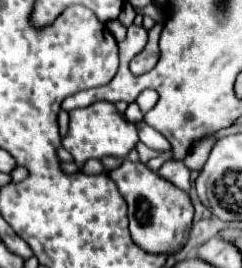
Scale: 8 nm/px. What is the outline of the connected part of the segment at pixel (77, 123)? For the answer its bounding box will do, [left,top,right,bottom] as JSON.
[63,102,137,170]

